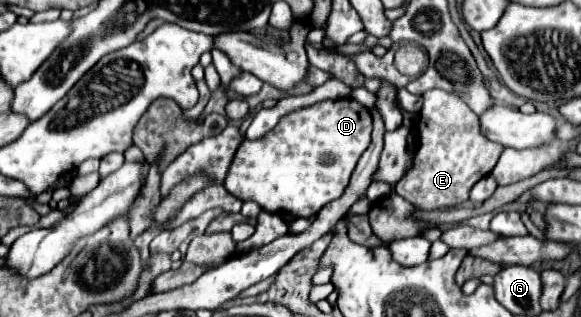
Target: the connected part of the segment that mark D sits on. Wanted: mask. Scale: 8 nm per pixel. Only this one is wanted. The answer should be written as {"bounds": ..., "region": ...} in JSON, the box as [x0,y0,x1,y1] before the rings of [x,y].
{"bounds":[224,98,372,218],"region":[[[338,98],[338,100],[322,100],[306,108],[298,108],[280,118],[280,122],[266,132],[258,140],[244,140],[240,150],[234,156],[234,162],[228,170],[224,188],[242,202],[256,202],[262,210],[272,214],[294,214],[302,218],[314,216],[322,206],[336,200],[344,186],[348,186],[348,178],[370,144],[372,132],[372,116],[366,106],[356,102],[354,98]]]}

